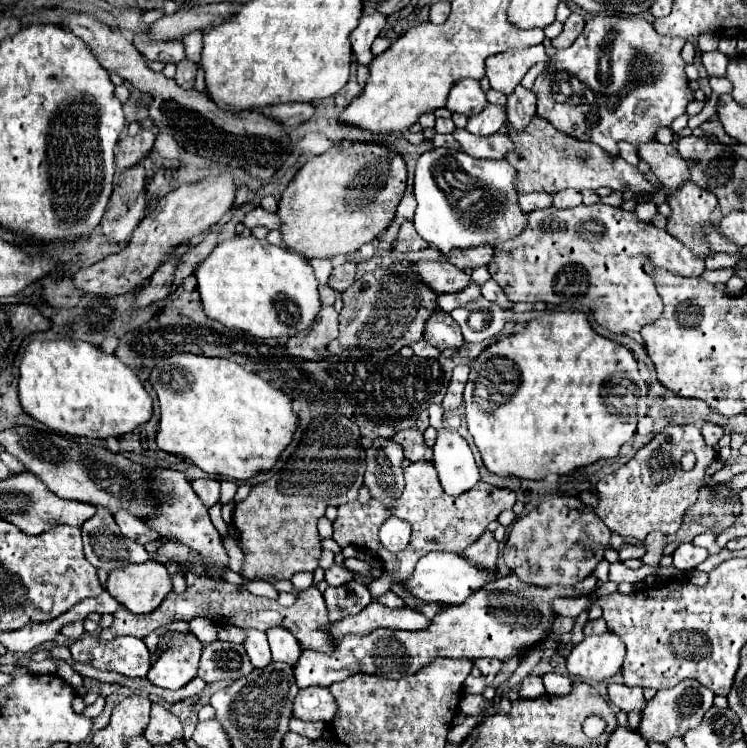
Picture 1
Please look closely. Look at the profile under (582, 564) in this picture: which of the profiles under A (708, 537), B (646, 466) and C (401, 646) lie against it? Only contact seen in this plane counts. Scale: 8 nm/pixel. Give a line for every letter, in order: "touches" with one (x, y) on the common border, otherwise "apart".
A: apart
B: touches (602, 520)
C: touches (555, 585)

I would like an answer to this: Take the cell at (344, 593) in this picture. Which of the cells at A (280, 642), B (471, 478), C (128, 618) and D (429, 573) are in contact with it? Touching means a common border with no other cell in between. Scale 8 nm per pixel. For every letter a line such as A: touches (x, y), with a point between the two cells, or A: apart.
A: apart
B: apart
C: touches (326, 608)
D: apart

